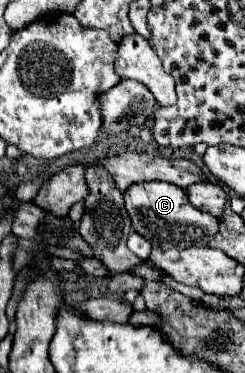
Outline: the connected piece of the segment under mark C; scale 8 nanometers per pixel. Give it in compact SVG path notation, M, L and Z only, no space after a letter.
M144 181L134 183L124 191L126 211L132 219L132 227L138 235L150 241L152 247L158 249L184 249L184 247L204 247L208 245L210 237L218 231L218 219L210 213L202 213L194 209L186 201L184 189L166 183L166 181Z

